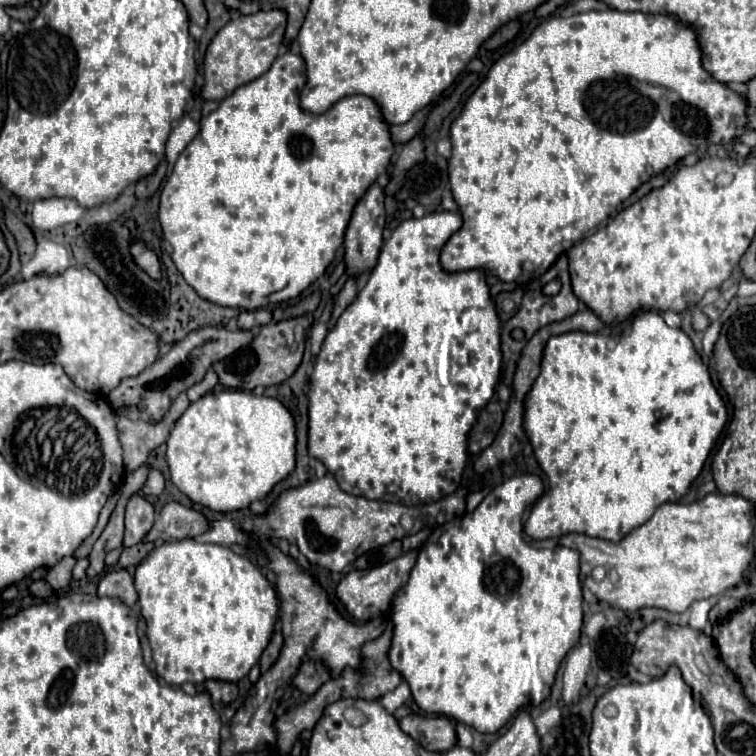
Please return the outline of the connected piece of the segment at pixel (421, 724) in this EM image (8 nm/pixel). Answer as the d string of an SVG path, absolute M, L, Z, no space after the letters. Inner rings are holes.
M411 714L405 716L399 724L401 730L405 730L405 734L409 734L413 740L419 740L425 750L445 752L457 744L455 724L451 724L451 720L445 716Z

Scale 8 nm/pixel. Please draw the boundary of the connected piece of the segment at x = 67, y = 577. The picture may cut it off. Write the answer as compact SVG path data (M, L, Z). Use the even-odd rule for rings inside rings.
M65 556L57 566L48 570L44 579L53 586L54 591L65 588L71 582L71 570L75 562L77 562L77 556Z

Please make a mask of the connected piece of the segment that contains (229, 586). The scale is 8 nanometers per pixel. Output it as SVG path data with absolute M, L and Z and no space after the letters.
M191 538L157 546L135 572L141 614L147 620L147 636L157 664L157 674L171 686L205 680L239 682L259 662L267 648L279 614L279 600L267 576L247 556L219 544L197 544Z

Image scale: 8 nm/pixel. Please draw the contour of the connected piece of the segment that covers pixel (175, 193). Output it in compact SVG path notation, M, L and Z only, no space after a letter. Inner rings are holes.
M283 54L279 56L273 66L269 68L269 72L265 72L261 78L255 78L253 82L239 86L231 96L227 96L221 106L211 112L209 116L205 116L201 120L201 130L199 134L193 138L193 142L179 154L175 168L169 176L169 180L163 186L161 192L161 204L159 204L159 222L163 228L163 238L173 246L173 262L177 266L177 270L183 274L185 282L195 288L195 292L209 300L215 302L219 306L231 306L231 308L243 308L243 310L257 310L261 306L273 304L273 302L283 302L289 298L299 296L309 284L313 284L319 276L323 276L323 272L327 270L327 266L333 262L335 254L333 250L337 250L343 244L343 234L345 228L349 224L353 206L363 198L365 190L377 180L379 174L383 174L391 162L391 156L395 152L395 144L391 140L391 132L389 132L389 124L385 122L379 104L369 98L369 96L347 96L343 100L339 100L329 112L325 112L323 116L315 116L311 112L305 112L299 106L299 92L305 86L305 62L301 56L297 54ZM317 118L323 122L323 126L315 126Z

